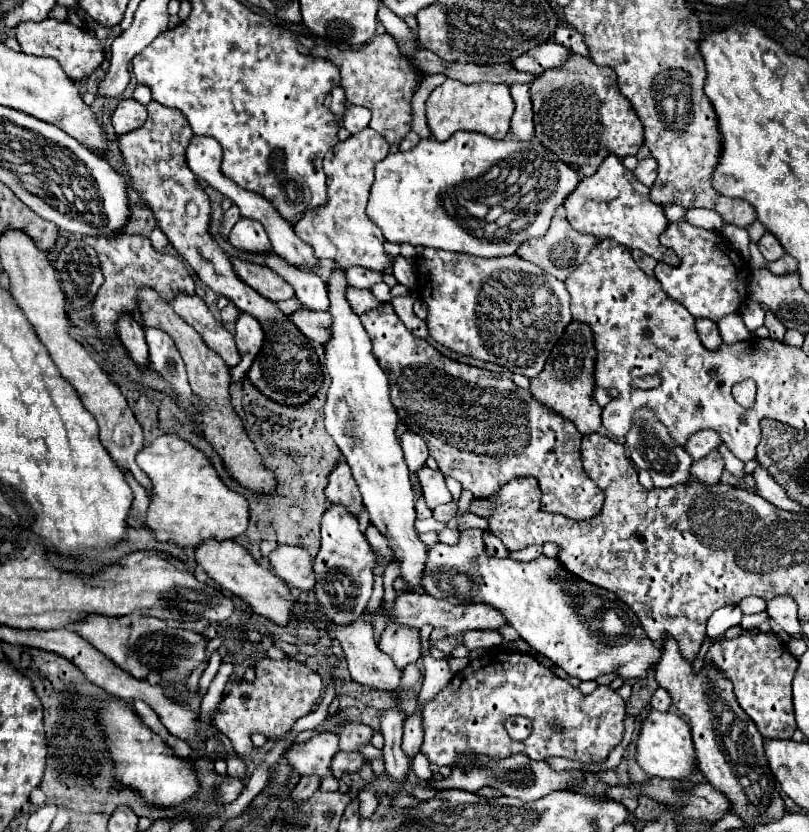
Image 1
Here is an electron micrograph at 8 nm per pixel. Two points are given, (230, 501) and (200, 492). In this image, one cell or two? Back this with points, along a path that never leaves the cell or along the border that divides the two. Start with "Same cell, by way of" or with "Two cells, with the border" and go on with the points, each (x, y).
Same cell, by way of (225, 496)

